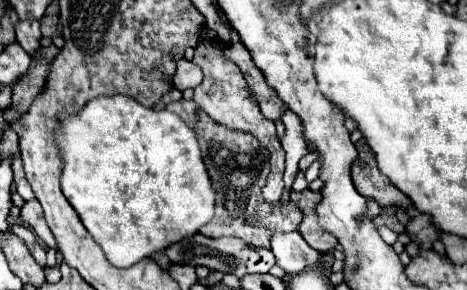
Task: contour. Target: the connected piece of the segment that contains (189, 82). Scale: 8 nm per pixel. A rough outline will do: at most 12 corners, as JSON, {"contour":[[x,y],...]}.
{"contour":[[187,59],[177,61],[173,85],[183,91],[197,87],[201,69]]}

